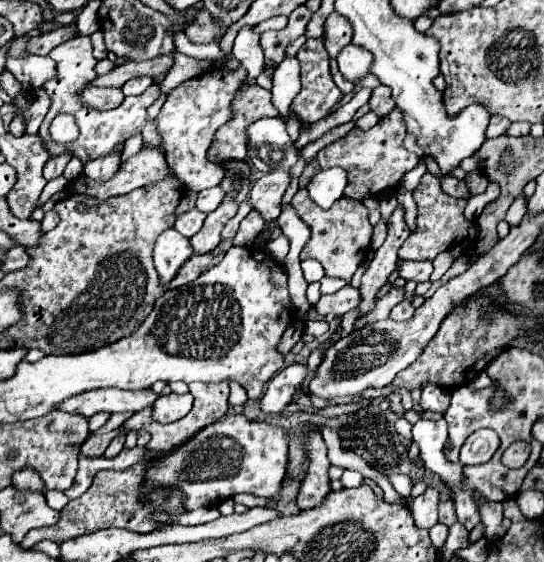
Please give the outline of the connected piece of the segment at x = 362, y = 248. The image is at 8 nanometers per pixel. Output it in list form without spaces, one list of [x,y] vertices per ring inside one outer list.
[[[300,189],[294,195],[292,207],[296,209],[298,217],[312,229],[312,239],[300,253],[300,261],[316,259],[322,263],[328,277],[342,277],[344,281],[350,281],[350,277],[364,263],[364,259],[370,251],[372,225],[368,223],[368,209],[360,201],[356,203],[352,199],[348,201],[348,207],[322,209],[318,205],[314,205],[314,201],[306,195],[306,189]]]

